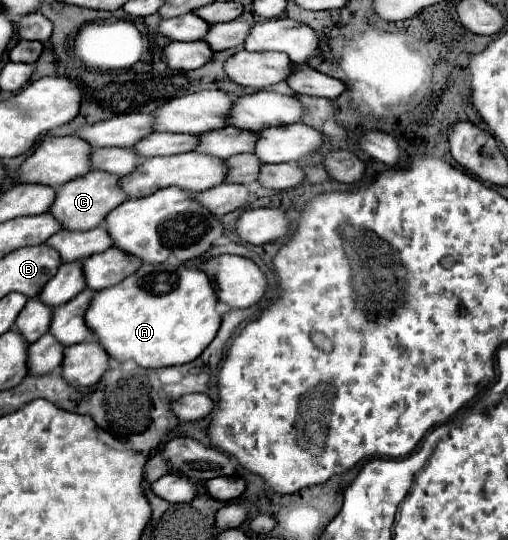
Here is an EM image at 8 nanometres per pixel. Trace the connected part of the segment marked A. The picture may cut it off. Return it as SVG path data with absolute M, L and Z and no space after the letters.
M143 265L121 283L95 293L85 321L113 359L133 359L139 367L173 367L191 363L205 351L217 335L221 315L217 313L217 293L203 271L185 265Z

